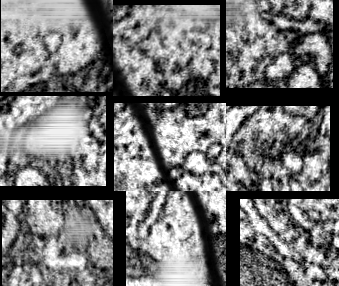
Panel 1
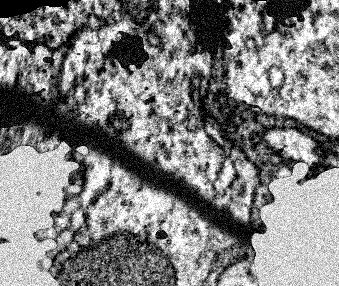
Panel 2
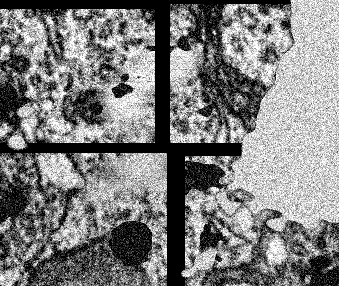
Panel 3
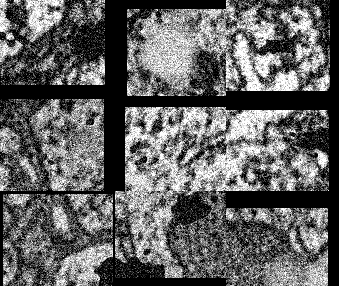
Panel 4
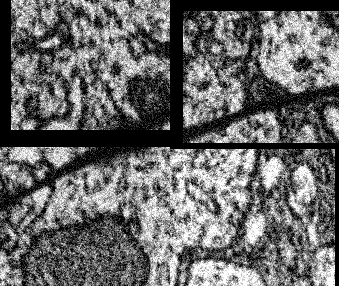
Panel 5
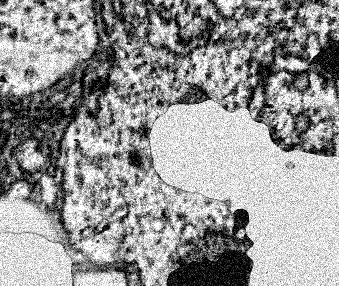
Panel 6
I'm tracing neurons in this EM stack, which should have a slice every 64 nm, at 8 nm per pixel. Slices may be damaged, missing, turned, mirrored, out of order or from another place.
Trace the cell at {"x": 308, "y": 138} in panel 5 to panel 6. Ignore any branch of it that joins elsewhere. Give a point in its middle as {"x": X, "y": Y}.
{"x": 30, "y": 161}

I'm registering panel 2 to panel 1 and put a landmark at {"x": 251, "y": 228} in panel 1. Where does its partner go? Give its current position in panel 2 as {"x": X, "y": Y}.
{"x": 92, "y": 224}

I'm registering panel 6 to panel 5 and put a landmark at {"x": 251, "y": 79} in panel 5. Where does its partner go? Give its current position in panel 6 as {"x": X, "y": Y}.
{"x": 103, "y": 58}

